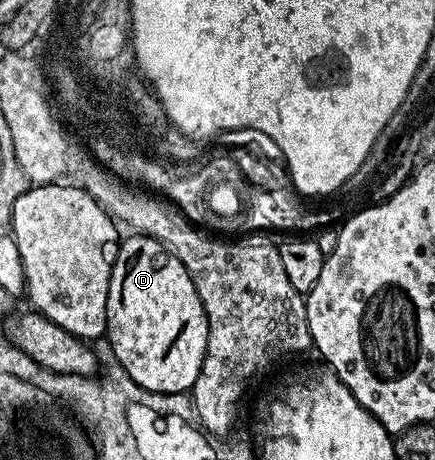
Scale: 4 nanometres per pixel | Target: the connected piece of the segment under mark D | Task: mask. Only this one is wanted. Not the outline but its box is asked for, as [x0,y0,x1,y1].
[106,234,209,393]

